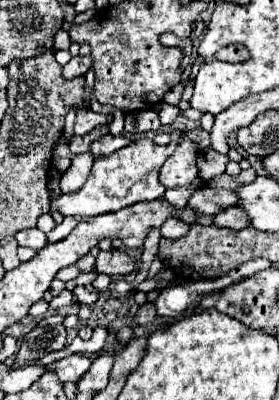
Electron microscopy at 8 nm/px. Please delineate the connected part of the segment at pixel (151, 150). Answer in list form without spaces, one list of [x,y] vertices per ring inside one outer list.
[[[171,131],[169,145],[155,145],[151,139],[139,139],[107,157],[95,159],[91,175],[89,175],[87,183],[81,187],[81,191],[77,191],[73,195],[61,195],[55,201],[55,207],[63,215],[95,217],[95,215],[119,211],[119,209],[129,207],[139,201],[153,201],[153,199],[163,197],[165,189],[161,189],[161,183],[157,179],[159,169],[175,153],[175,149],[181,141],[181,135],[183,135],[181,131]]]

